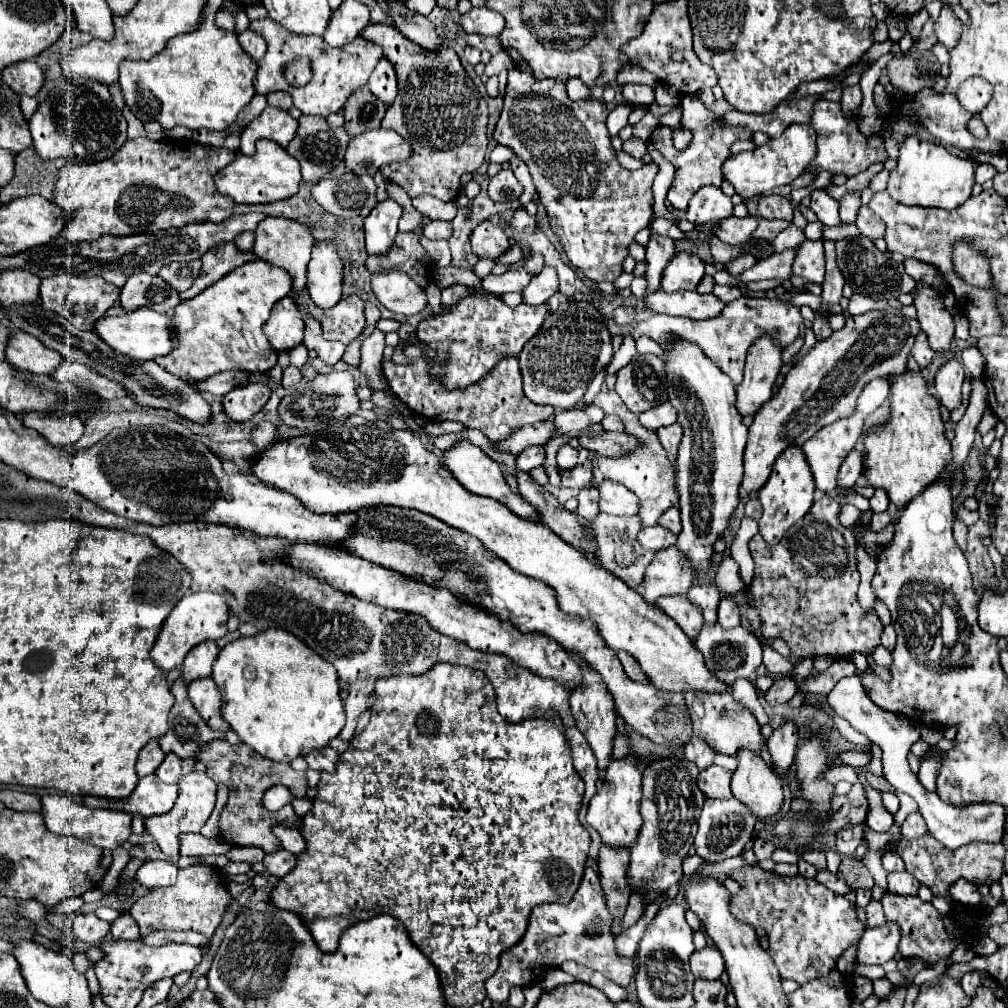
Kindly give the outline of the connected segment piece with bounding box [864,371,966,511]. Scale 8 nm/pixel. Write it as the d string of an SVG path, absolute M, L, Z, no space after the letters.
M906 371L902 375L890 375L892 387L892 415L886 427L872 429L864 437L866 445L866 479L872 487L884 489L890 497L890 503L896 509L904 509L918 493L922 493L928 485L938 481L944 473L948 473L948 485L952 491L952 499L964 491L966 477L962 469L950 471L952 465L952 445L944 437L944 423L938 411L938 401L928 393L926 381L922 373Z

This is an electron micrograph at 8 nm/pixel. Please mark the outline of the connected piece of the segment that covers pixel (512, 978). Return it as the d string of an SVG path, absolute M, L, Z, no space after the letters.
M586 867L582 883L568 905L544 903L532 909L522 941L500 955L498 971L486 979L488 997L496 1003L504 1003L512 987L530 987L538 981L536 977L542 975L542 971L560 967L564 961L590 967L622 987L628 987L634 977L634 959L620 957L616 951L616 935L612 933L612 917L602 897L600 875L592 867Z

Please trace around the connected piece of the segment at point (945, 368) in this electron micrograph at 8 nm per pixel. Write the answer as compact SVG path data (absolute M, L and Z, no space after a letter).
M950 359L946 361L938 373L936 373L936 393L938 393L938 399L940 403L952 411L956 407L960 407L962 403L962 383L964 383L964 367L956 361L956 359Z

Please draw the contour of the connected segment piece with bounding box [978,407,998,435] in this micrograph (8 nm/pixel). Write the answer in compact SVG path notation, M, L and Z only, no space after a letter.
M987 407L982 417L982 421L980 421L980 425L978 425L980 435L986 435L988 431L992 431L994 428L994 423L997 421L998 418L993 413L990 413L990 407Z

